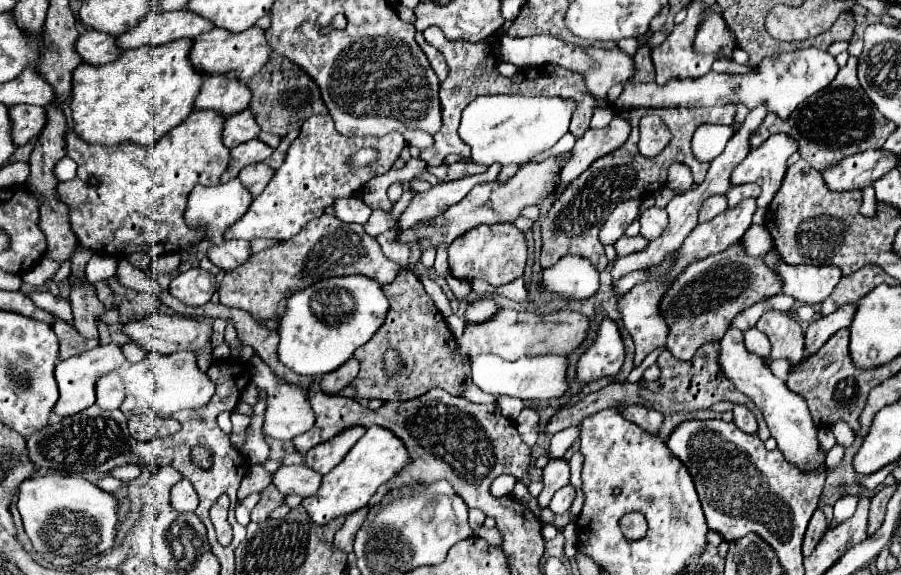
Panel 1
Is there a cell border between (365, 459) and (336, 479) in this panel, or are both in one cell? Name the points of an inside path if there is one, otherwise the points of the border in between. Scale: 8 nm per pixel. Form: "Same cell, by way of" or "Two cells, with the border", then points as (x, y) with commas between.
Same cell, by way of (335, 477)

